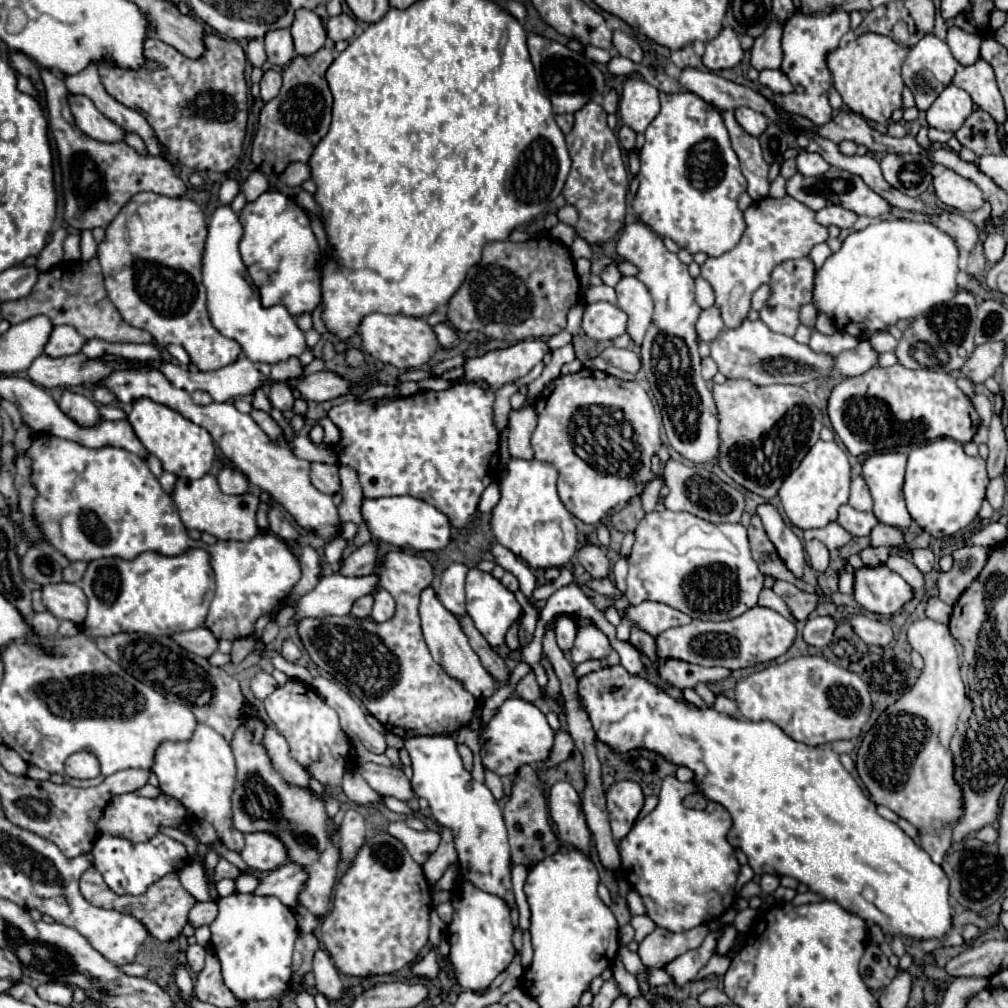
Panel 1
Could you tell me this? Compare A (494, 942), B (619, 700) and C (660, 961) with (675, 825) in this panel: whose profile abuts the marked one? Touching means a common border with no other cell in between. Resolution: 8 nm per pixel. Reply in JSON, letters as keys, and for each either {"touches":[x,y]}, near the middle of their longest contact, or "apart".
{"A":"apart","B":{"touches":[726,810]},"C":{"touches":[681,930]}}

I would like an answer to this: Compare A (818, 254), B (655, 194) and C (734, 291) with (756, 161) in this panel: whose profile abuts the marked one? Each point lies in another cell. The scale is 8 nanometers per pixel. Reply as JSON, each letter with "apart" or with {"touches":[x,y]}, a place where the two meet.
{"A":"apart","B":{"touches":[734,152]},"C":{"touches":[761,198]}}

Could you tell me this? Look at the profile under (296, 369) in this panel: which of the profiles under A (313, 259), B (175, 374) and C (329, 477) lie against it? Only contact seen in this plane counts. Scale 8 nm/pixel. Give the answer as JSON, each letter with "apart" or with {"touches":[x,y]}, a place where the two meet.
{"A":"apart","B":{"touches":[263,372]},"C":"apart"}

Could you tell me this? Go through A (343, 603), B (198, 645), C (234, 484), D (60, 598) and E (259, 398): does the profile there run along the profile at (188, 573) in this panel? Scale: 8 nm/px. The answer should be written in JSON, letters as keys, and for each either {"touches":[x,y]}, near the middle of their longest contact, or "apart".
{"A":"apart","B":{"touches":[188,630]},"C":"apart","D":{"touches":[86,602]},"E":"apart"}

